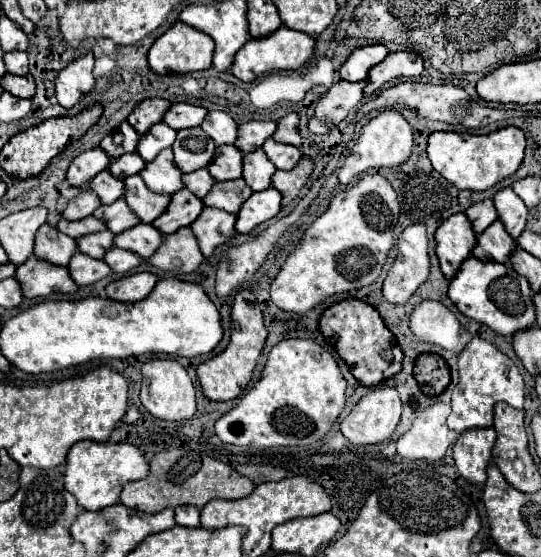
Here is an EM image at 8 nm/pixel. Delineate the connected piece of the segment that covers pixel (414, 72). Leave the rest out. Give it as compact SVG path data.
M391 52L391 54L387 54L387 58L383 62L375 64L369 70L369 76L367 76L369 84L363 92L365 92L365 96L369 96L393 78L419 76L421 72L423 72L423 60L417 54L413 54L413 52Z

